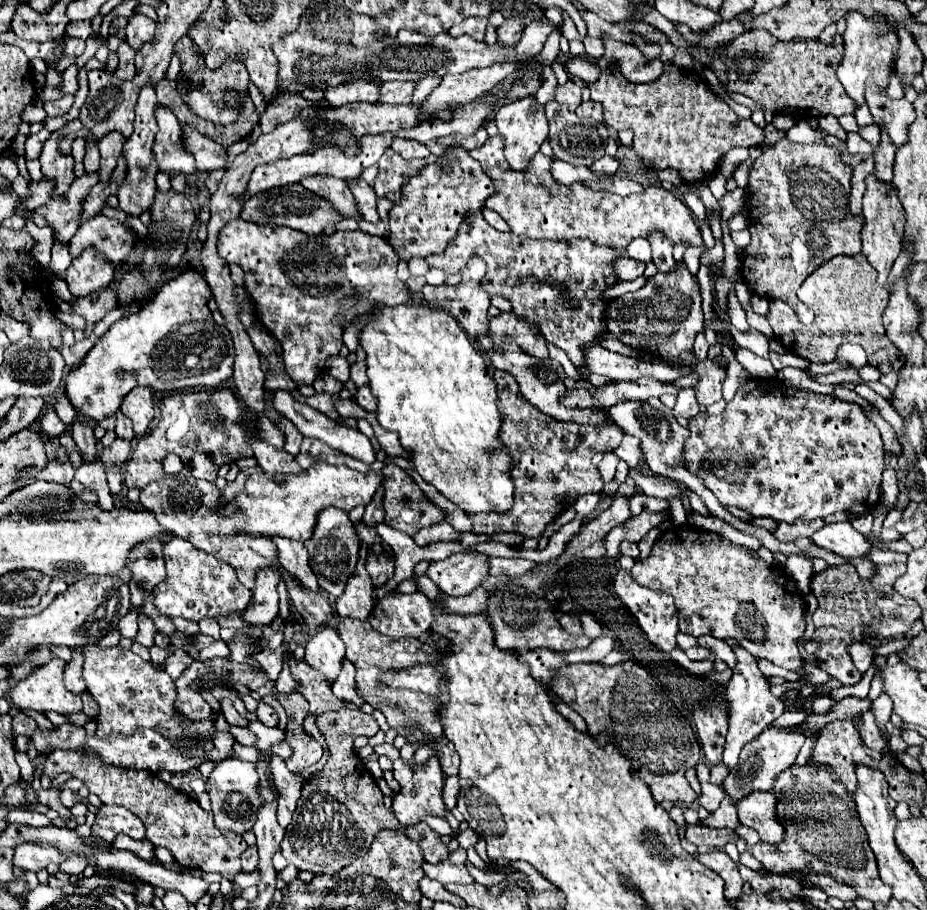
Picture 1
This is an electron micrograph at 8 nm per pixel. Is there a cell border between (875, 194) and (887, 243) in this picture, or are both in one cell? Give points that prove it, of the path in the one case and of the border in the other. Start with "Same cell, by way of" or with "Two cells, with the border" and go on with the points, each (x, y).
Same cell, by way of (886, 212)

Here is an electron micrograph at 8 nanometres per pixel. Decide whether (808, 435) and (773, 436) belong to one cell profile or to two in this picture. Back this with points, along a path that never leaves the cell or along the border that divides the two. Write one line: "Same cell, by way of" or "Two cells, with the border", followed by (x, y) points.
Same cell, by way of (789, 435)

